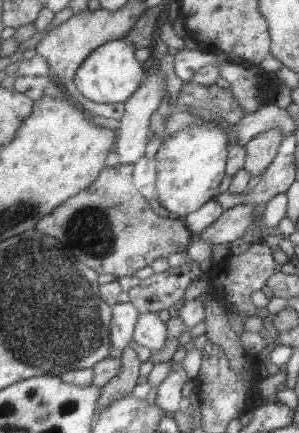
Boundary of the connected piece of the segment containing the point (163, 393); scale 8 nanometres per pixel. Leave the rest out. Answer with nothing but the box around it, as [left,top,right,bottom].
[156,364,189,415]

